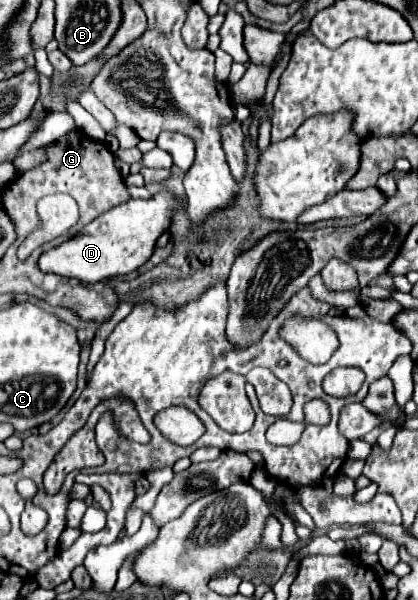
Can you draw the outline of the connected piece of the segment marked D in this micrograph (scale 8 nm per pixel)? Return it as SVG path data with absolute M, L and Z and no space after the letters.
M160 192L152 200L128 200L98 216L72 238L46 250L38 258L38 268L46 274L76 278L84 284L96 284L106 278L130 274L138 270L152 254L162 230L172 222L174 200L168 192Z

